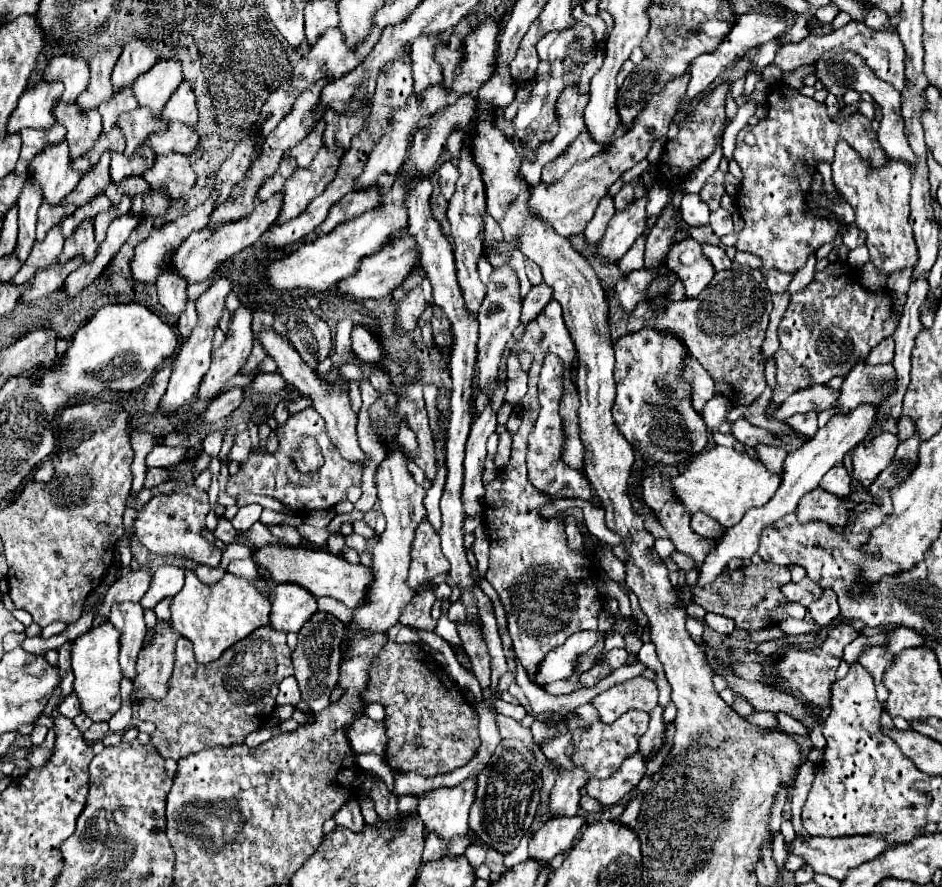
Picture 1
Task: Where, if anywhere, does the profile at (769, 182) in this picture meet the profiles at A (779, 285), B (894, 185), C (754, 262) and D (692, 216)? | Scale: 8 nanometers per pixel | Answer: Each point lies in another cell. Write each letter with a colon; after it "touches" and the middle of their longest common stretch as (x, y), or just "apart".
A: touches (778, 271)
B: touches (858, 153)
C: touches (753, 254)
D: apart

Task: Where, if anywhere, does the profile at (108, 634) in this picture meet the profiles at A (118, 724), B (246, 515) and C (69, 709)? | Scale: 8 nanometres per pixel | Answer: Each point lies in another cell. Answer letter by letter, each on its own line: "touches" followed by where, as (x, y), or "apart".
A: touches (120, 700)
B: apart
C: touches (78, 698)

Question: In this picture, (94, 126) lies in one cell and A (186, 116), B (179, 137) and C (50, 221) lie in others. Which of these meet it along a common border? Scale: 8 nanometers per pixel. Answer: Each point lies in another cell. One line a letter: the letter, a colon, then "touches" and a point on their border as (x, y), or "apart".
A: apart
B: apart
C: apart

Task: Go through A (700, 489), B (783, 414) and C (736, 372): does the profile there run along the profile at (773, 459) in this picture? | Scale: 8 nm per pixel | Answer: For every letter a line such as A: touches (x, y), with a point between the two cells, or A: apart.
A: touches (767, 468)
B: apart
C: apart

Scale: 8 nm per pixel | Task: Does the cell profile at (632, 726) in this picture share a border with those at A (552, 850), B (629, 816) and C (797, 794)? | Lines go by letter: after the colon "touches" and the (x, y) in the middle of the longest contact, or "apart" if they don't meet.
A: apart
B: apart
C: apart

